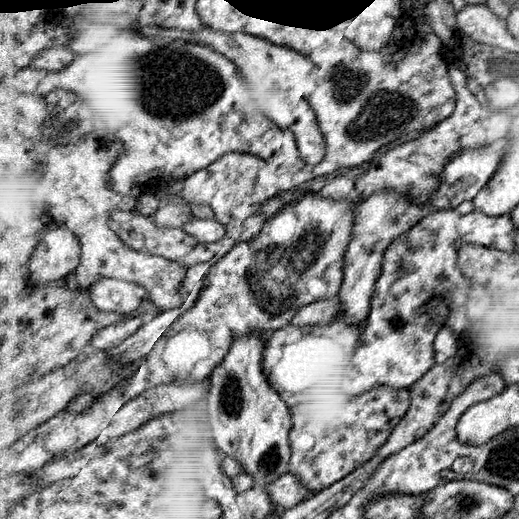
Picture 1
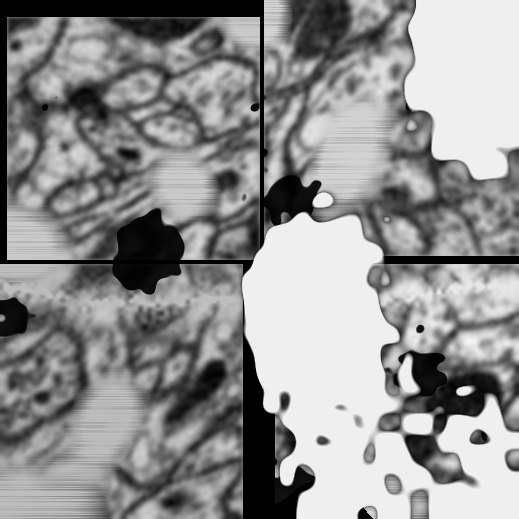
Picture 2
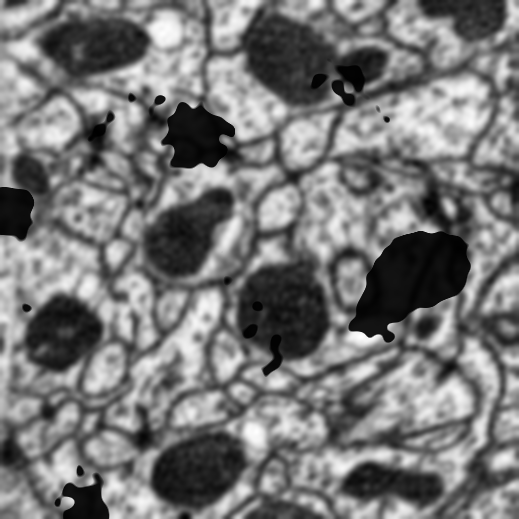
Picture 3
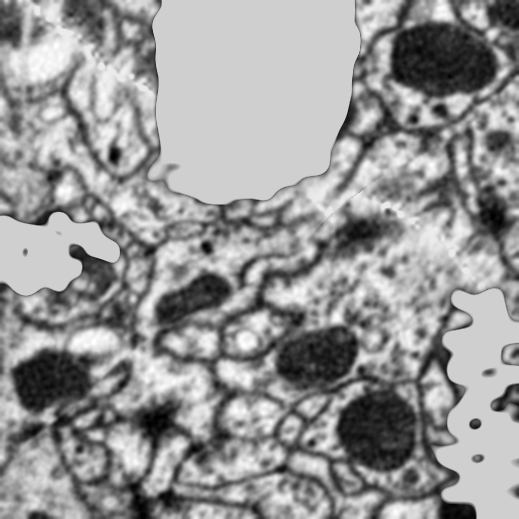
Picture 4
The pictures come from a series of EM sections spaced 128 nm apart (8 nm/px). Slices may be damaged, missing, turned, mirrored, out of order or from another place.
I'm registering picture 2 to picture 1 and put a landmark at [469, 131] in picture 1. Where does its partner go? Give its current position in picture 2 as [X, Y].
[395, 38]

